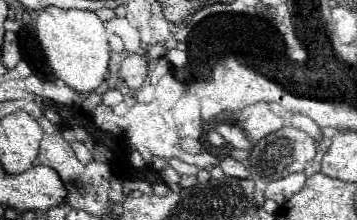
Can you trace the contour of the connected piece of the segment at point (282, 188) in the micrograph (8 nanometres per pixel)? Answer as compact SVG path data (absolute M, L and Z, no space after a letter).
M295 172L285 178L271 180L265 188L265 198L275 200L277 204L285 204L295 192L301 190L301 184L305 184L305 180L307 180L307 176L303 172Z

